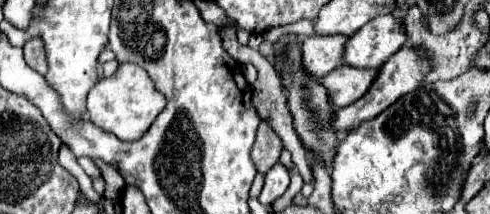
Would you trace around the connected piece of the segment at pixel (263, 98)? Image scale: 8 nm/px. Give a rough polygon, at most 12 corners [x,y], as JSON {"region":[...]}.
{"region":[[220,28],[226,52],[258,70],[252,86],[260,118],[282,138],[306,184],[314,184],[306,150],[272,64]]}

